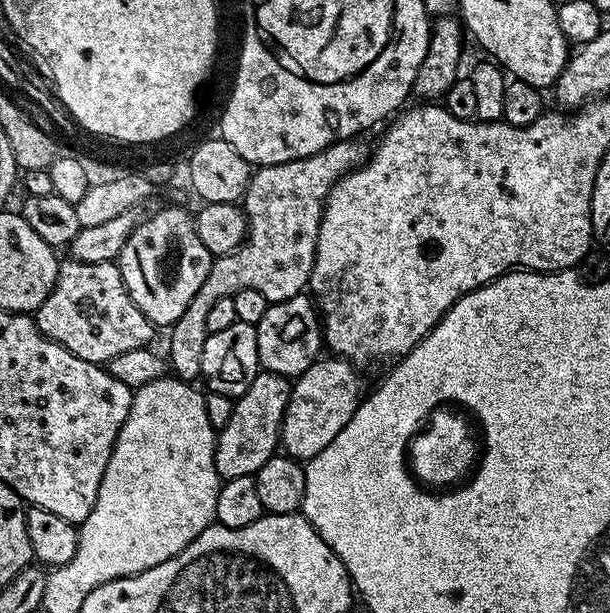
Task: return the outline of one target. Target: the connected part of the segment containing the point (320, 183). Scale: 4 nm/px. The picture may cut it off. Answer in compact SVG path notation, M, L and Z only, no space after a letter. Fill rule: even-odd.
M362 139L339 140L330 144L325 150L321 150L312 156L306 156L300 160L290 160L287 164L268 164L260 167L252 175L247 184L247 193L243 195L241 207L247 214L247 238L243 245L224 256L216 256L212 259L211 269L201 282L201 290L193 294L193 302L185 306L185 314L177 318L175 324L170 325L171 341L165 347L165 355L169 361L169 368L180 380L195 382L202 377L201 353L205 351L205 342L208 338L205 317L209 310L226 296L235 296L241 290L257 290L265 294L265 298L273 304L280 304L282 300L288 300L300 295L308 287L315 261L317 250L317 234L323 217L323 203L327 201L327 195L331 193L331 187L343 177L346 172L364 163L369 148L362 144Z

